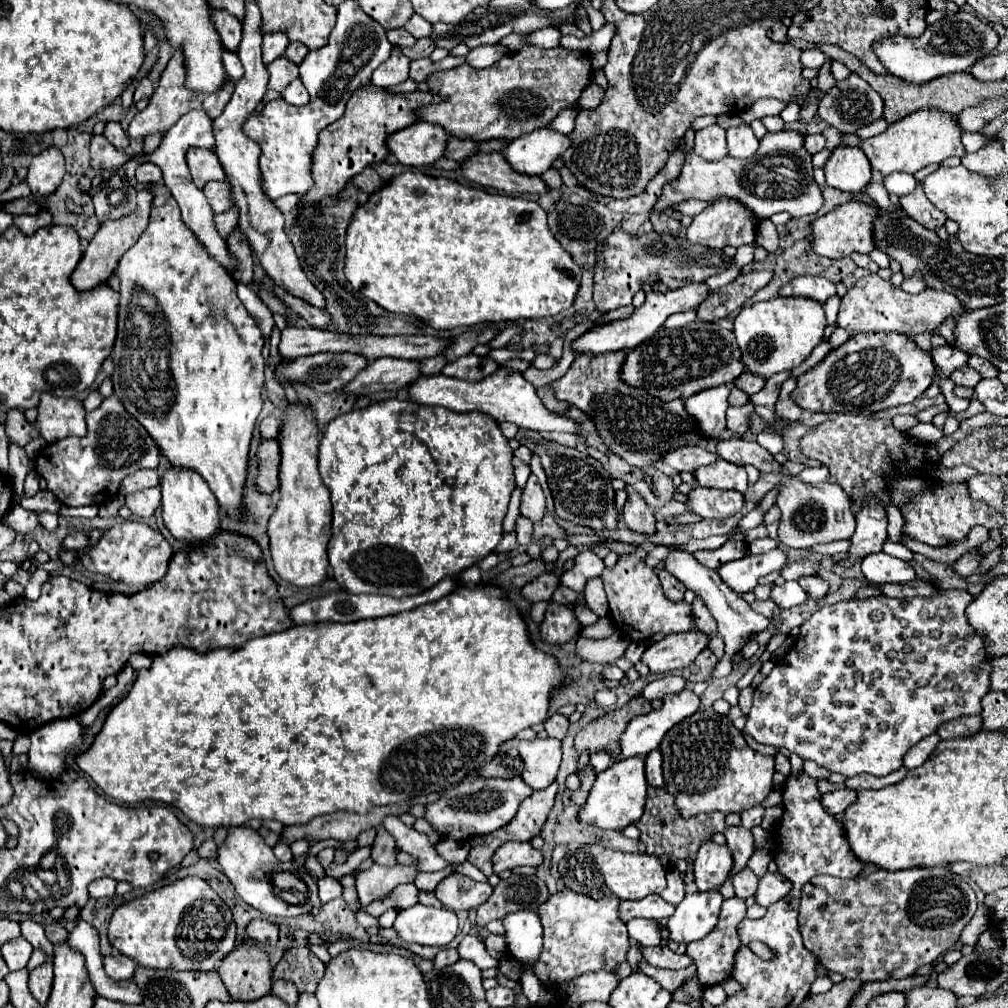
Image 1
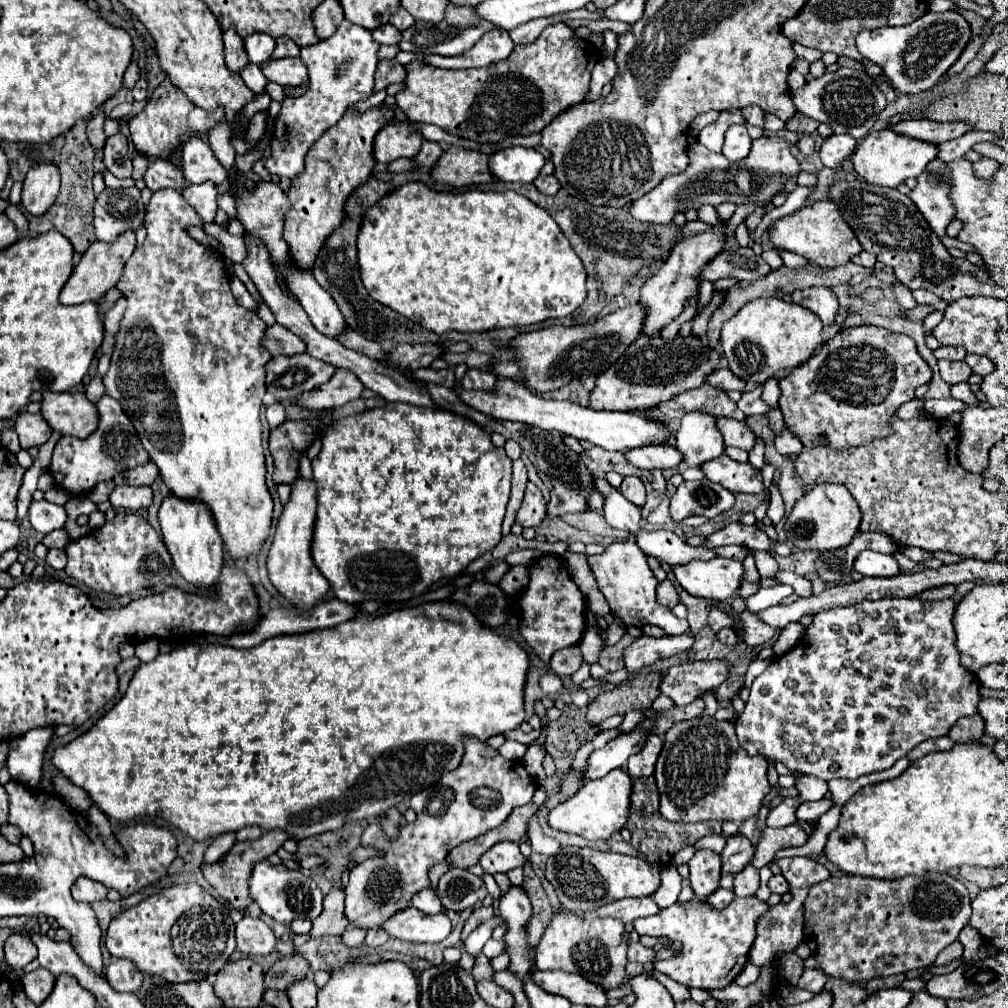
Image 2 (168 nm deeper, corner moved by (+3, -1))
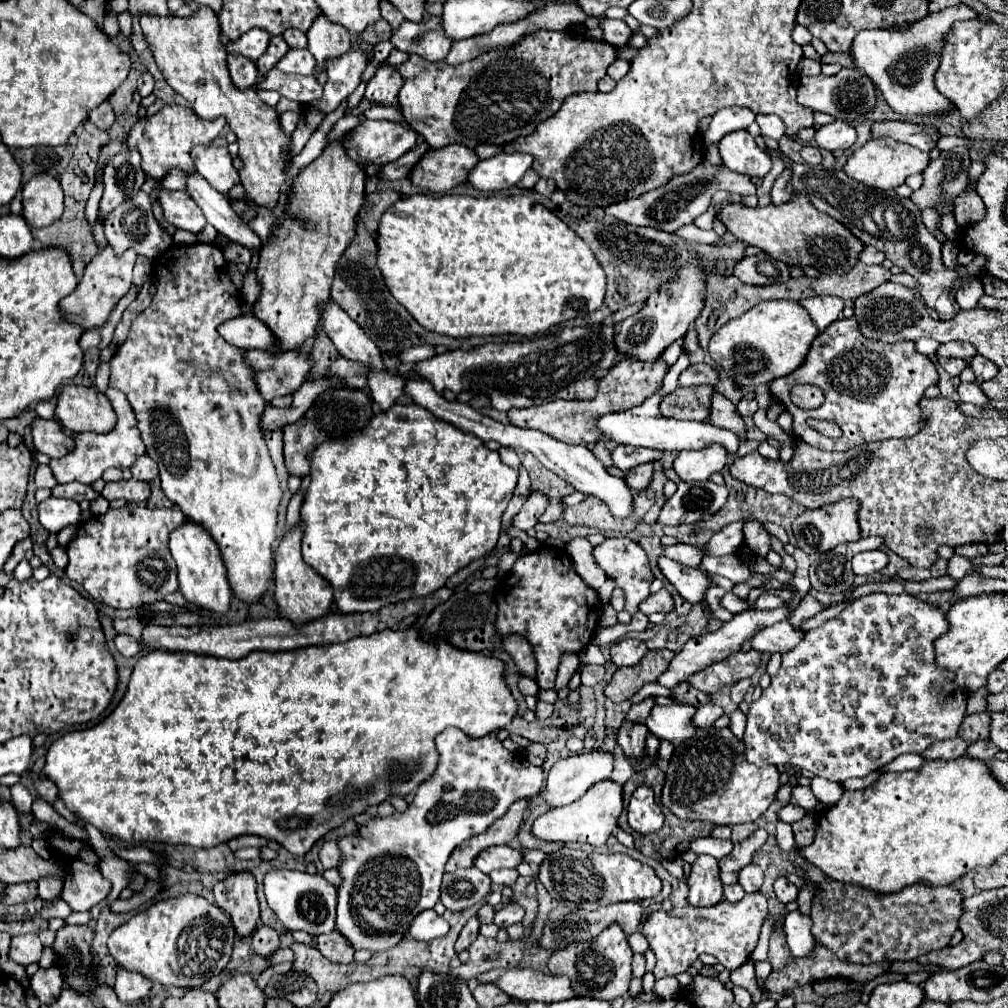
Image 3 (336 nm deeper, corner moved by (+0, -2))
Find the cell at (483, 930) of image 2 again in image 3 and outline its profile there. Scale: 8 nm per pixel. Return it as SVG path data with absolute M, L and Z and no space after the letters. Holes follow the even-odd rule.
M511 902L511 904L507 904L495 912L493 924L497 924L499 928L509 928L521 920L523 920L523 908L517 902Z

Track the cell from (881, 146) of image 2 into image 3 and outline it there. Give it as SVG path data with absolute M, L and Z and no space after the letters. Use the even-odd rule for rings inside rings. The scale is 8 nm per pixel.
M871 138L865 146L861 146L859 150L855 150L847 164L845 164L845 172L855 178L857 182L871 186L871 188L879 188L879 190L891 190L897 188L905 182L907 176L913 174L923 174L925 168L929 166L929 154L921 152L915 146L909 144L901 144L897 140L889 140L889 138Z

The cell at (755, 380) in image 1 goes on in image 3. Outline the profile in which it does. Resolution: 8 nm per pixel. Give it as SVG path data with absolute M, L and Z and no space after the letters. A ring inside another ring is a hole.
M695 364L689 366L685 372L681 372L679 376L679 384L681 386L699 386L699 384L711 384L717 386L719 382L719 374L713 366L709 364Z

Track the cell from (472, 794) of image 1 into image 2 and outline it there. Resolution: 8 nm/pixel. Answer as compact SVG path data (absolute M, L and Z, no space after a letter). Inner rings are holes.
M464 737L464 755L460 765L454 771L448 771L442 775L442 779L416 793L412 797L412 809L416 811L416 821L414 823L406 823L404 827L400 827L400 833L396 839L388 839L386 833L382 831L380 823L370 823L364 833L362 833L362 847L374 847L380 849L384 855L380 857L372 857L366 859L362 863L358 863L356 867L350 869L350 881L346 887L346 907L344 907L344 917L350 923L356 923L356 927L360 929L380 929L384 921L388 921L394 913L410 907L410 901L416 893L420 893L422 889L430 887L428 881L428 869L434 863L440 863L446 859L446 855L460 843L476 839L480 835L484 835L486 831L502 825L506 821L506 817L512 813L514 807L524 805L532 799L534 791L536 791L536 781L530 777L530 773L524 769L522 761L508 761L504 759L496 749L492 749L486 741L480 741L476 737Z

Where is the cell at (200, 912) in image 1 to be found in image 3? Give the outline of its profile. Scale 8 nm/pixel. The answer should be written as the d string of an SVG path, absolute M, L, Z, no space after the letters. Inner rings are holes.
M185 892L135 914L119 930L113 930L107 946L121 968L141 972L163 986L189 990L221 974L231 958L233 940L235 928L231 926L229 914L201 894Z

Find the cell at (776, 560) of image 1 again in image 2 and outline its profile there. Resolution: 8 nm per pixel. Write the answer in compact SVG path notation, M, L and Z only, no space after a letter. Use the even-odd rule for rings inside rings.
M714 557L710 561L696 559L684 565L672 565L672 571L690 595L712 601L728 601L740 587L744 567L740 561Z

